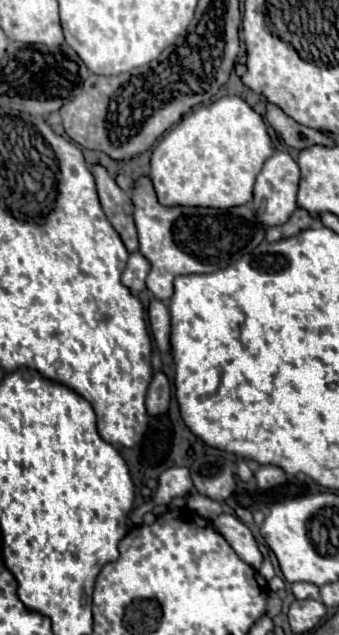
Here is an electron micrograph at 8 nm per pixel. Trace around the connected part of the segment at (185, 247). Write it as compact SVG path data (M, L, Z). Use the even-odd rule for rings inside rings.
M148 178L132 190L132 202L136 206L134 220L140 238L140 252L152 264L146 278L146 288L158 300L170 300L174 294L174 278L180 274L206 274L218 268L228 268L234 260L240 260L246 252L252 252L264 240L264 226L254 218L252 204L236 206L230 210L214 208L164 208L158 204L154 188Z

